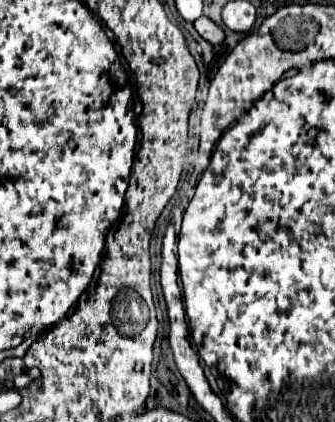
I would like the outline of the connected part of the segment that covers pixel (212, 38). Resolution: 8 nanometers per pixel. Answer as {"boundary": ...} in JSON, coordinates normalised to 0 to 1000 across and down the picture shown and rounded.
{"boundary":[[[621,40],[585,45],[579,64],[597,78],[597,88],[609,88],[621,102],[633,102],[633,107],[663,107],[669,102],[669,73],[639,50],[627,50]]]}

